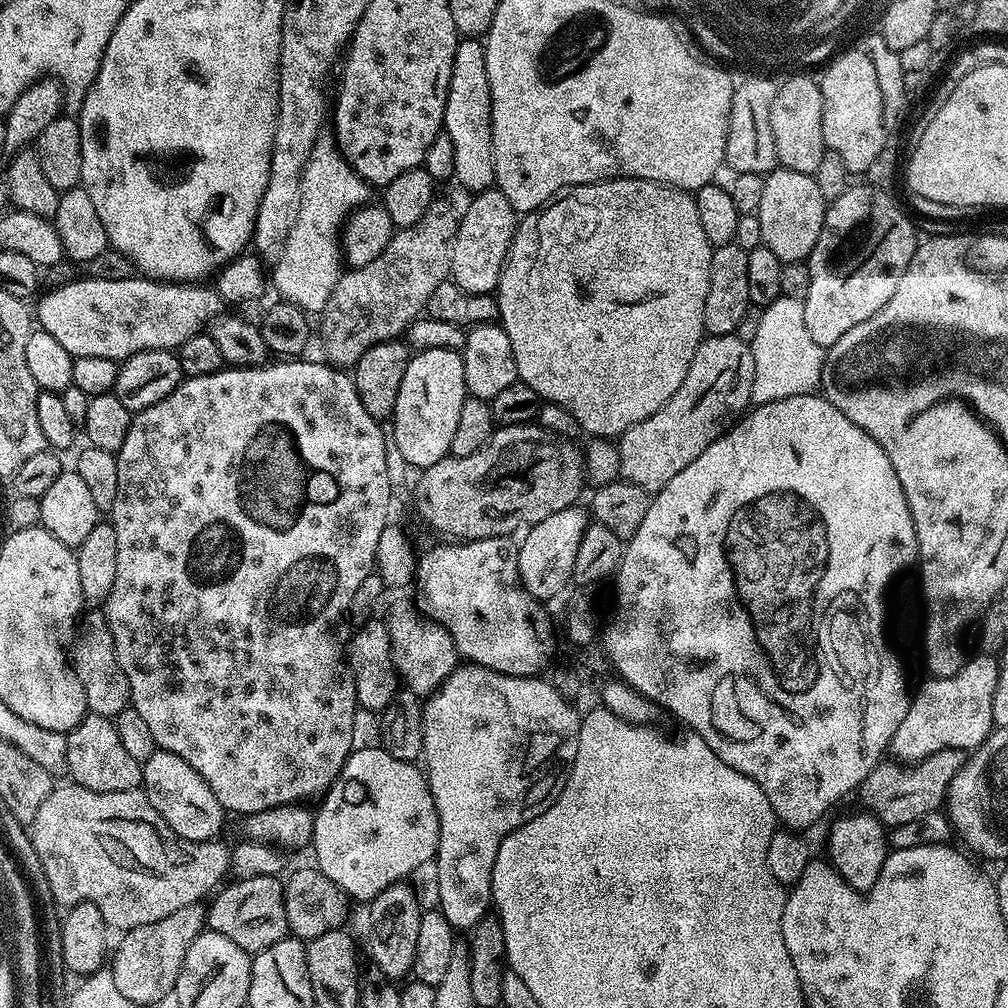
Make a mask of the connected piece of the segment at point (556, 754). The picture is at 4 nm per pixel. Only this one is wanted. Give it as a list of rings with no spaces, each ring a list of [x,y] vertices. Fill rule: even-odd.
[[[464,662],[452,668],[452,670],[439,681],[438,687],[428,697],[430,697],[429,700],[424,700],[422,704],[422,768],[428,777],[428,789],[434,800],[434,806],[438,814],[438,822],[442,825],[443,831],[445,833],[460,832],[460,836],[452,836],[449,840],[447,837],[446,840],[446,844],[460,851],[460,856],[448,856],[447,847],[444,846],[436,849],[434,865],[436,864],[436,892],[440,895],[440,904],[438,904],[438,908],[439,911],[444,913],[444,917],[452,923],[453,927],[459,929],[462,927],[465,928],[465,930],[471,930],[476,927],[476,924],[480,920],[484,919],[486,915],[486,909],[484,909],[484,907],[489,907],[490,904],[490,897],[492,895],[492,871],[494,870],[494,858],[498,858],[498,846],[502,846],[502,842],[510,833],[514,830],[518,830],[518,826],[522,826],[526,822],[530,822],[530,818],[542,814],[558,798],[558,794],[564,785],[566,766],[571,766],[576,757],[578,734],[580,732],[580,721],[582,716],[579,711],[576,713],[574,709],[570,708],[568,706],[570,704],[564,701],[555,685],[548,680],[547,682],[544,681],[544,678],[502,674],[501,672],[495,672],[493,668],[487,668],[486,666],[473,662]],[[544,696],[548,700],[553,700],[553,702],[557,704],[556,708],[544,708]]]

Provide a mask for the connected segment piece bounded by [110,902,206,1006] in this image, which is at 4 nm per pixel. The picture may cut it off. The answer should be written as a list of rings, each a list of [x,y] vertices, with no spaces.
[[[197,902],[174,910],[174,914],[166,914],[166,918],[158,922],[150,922],[123,933],[119,937],[120,945],[116,953],[114,948],[110,956],[114,986],[118,986],[119,992],[138,1006],[156,1004],[163,996],[171,997],[186,958],[186,950],[194,937],[205,928],[206,908],[203,903]]]

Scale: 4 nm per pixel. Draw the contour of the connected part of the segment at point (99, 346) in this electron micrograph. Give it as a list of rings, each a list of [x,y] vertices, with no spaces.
[[[139,274],[117,280],[101,276],[83,279],[69,279],[56,286],[53,292],[46,293],[40,302],[40,316],[38,312],[39,327],[54,334],[73,358],[110,358],[121,362],[139,351],[179,350],[182,342],[201,335],[226,312],[226,301],[215,287],[202,288],[204,286],[198,282],[161,282]]]

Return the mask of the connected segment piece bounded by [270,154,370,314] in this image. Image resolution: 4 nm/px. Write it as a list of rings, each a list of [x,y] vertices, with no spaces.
[[[313,155],[300,173],[300,194],[294,209],[292,225],[284,235],[284,242],[278,249],[280,257],[276,260],[276,269],[271,269],[270,284],[281,301],[286,304],[297,304],[305,313],[316,314],[330,298],[334,286],[342,275],[342,229],[349,216],[357,208],[367,205],[370,184],[359,175],[343,155]]]

